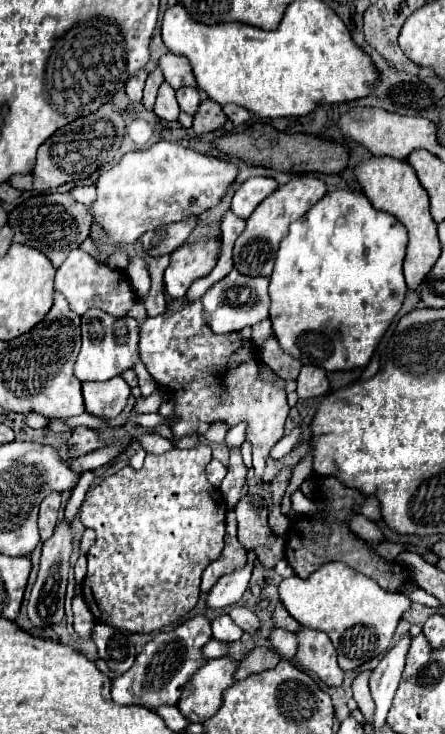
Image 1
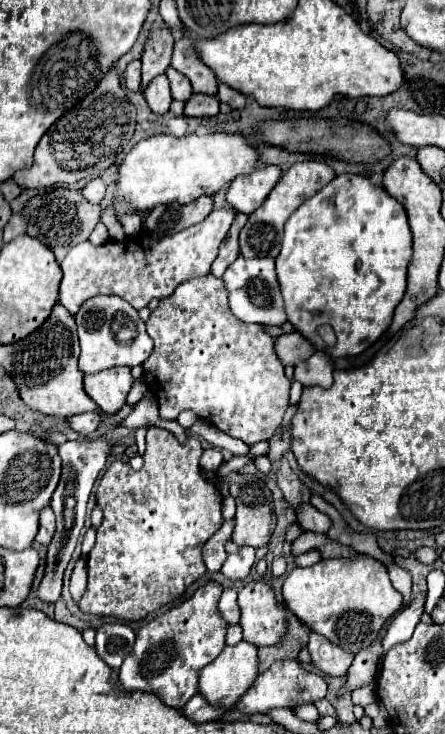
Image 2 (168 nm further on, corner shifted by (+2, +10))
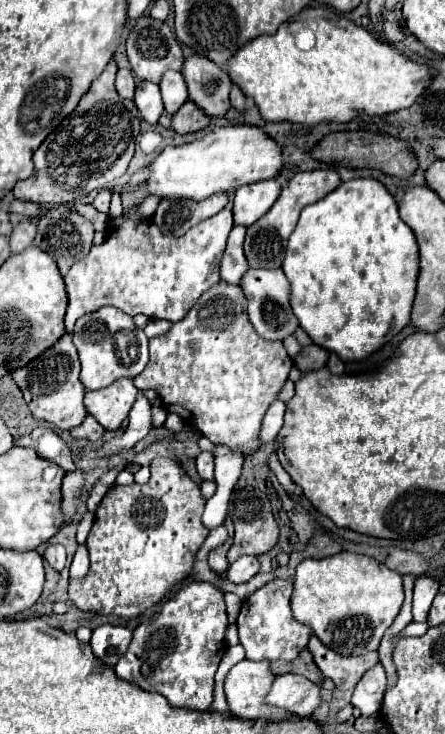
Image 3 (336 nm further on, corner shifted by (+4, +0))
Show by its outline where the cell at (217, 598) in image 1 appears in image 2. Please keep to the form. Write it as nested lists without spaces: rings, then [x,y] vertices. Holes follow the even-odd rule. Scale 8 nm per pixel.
[[[243,546],[237,554],[227,556],[221,572],[231,580],[243,580],[253,564],[255,564],[255,548]]]

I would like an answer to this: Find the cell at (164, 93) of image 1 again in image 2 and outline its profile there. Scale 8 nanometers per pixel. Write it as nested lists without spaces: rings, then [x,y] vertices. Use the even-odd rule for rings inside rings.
[[[157,76],[145,90],[143,90],[143,96],[149,104],[149,108],[155,112],[155,114],[165,114],[169,110],[169,104],[171,104],[171,90],[169,90],[169,80],[167,76]]]

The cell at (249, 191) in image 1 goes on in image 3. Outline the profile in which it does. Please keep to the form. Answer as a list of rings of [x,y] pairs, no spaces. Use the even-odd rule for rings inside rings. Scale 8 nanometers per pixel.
[[[263,180],[257,184],[241,186],[233,198],[233,218],[239,226],[251,226],[257,222],[279,198],[279,180]]]

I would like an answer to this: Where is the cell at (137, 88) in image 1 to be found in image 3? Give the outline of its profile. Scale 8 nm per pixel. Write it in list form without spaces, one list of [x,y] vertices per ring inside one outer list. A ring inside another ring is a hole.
[[[121,68],[117,72],[117,92],[121,98],[133,98],[135,94],[135,76],[129,68]]]

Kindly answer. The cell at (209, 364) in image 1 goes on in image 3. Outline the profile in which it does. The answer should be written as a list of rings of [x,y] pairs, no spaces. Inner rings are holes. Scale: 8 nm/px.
[[[219,282],[217,286],[205,290],[183,320],[171,324],[169,332],[149,340],[149,354],[151,360],[147,368],[135,378],[135,386],[139,390],[155,390],[167,412],[179,414],[189,426],[197,428],[213,444],[227,446],[231,450],[241,448],[245,460],[259,450],[263,416],[285,386],[293,360],[281,342],[269,342],[257,336],[245,314],[245,294],[239,286]]]

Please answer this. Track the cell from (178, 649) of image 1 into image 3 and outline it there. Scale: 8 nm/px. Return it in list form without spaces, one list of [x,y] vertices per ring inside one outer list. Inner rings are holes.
[[[191,582],[167,600],[155,620],[139,624],[115,674],[147,692],[163,694],[173,708],[209,710],[213,676],[225,654],[227,614],[223,592],[209,582]]]

